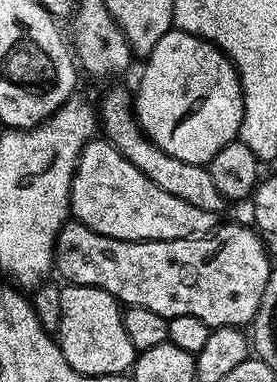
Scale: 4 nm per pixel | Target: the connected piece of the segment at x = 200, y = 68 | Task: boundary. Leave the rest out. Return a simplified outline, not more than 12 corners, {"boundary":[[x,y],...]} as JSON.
{"boundary":[[177,28],[144,60],[142,133],[208,164],[238,138],[238,67]]}

